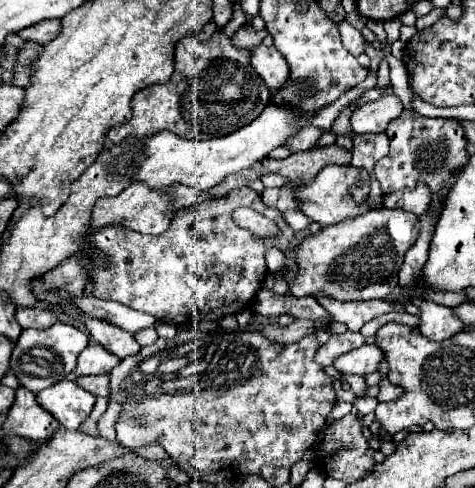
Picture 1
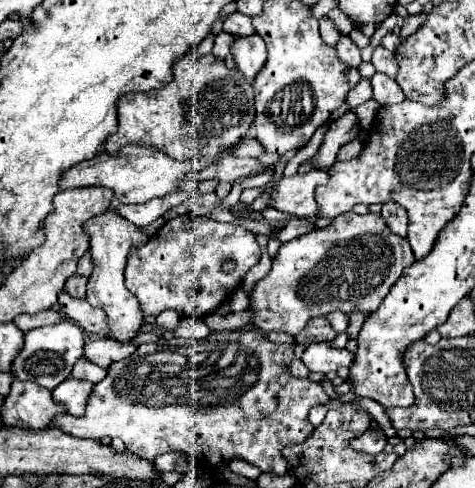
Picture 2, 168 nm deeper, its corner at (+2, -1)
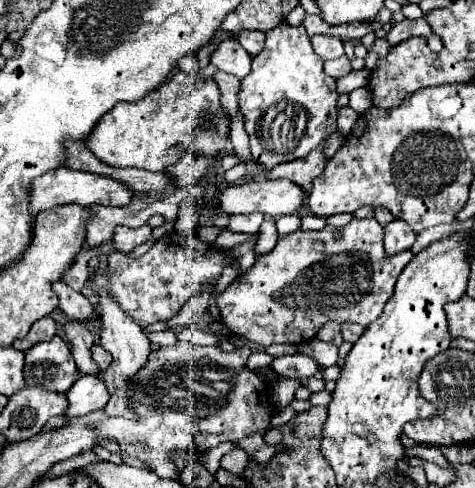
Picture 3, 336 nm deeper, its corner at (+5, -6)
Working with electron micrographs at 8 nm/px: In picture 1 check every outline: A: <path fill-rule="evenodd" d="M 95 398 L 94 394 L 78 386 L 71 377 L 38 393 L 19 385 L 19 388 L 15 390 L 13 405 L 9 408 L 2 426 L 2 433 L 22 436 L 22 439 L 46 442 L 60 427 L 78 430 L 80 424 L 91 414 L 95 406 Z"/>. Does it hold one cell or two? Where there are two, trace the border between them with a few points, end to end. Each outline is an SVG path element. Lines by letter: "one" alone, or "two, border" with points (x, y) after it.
A: two, border (36, 393), (35, 398), (61, 426)

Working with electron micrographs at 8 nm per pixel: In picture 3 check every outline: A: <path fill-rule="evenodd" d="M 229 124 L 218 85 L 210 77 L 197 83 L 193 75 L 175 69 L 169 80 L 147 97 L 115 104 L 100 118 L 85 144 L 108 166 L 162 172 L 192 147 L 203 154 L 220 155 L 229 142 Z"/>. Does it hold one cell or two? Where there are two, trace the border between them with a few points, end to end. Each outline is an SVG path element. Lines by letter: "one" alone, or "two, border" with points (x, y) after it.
A: one

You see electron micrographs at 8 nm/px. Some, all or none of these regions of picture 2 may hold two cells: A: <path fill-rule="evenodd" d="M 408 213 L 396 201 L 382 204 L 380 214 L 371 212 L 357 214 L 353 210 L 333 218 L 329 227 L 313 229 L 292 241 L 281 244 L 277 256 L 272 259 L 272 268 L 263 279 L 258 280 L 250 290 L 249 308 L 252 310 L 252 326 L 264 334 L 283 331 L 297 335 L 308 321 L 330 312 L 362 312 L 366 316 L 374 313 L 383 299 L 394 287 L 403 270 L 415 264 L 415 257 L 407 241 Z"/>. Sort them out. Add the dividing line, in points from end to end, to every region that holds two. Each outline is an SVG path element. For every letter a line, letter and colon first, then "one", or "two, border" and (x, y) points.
A: two, border (379, 214), (392, 232), (405, 238)

